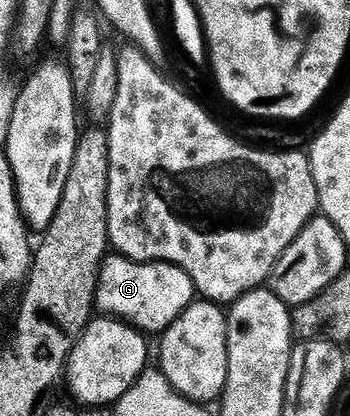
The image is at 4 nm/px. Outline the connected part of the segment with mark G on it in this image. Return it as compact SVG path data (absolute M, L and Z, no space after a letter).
M111 252L103 259L99 270L95 304L104 315L114 316L147 336L159 336L196 298L193 280L181 268L168 262L134 262L118 252Z

